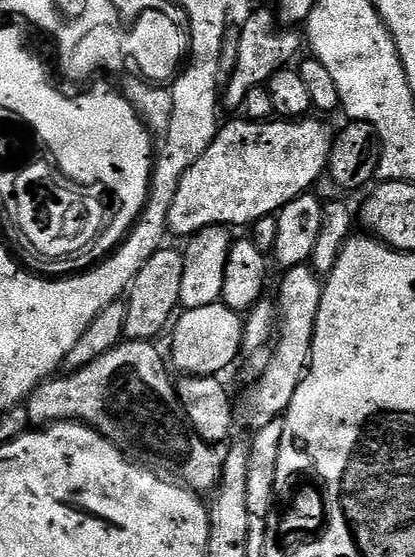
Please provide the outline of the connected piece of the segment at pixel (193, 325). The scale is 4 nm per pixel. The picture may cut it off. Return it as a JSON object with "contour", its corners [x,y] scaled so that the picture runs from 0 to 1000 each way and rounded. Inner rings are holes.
{"contour":[[[535,540],[484,555],[443,557],[419,575],[407,645],[424,668],[492,677],[535,675],[535,666],[581,637],[586,621],[586,573],[578,560],[552,555]],[[441,564],[441,567],[436,567]],[[422,587],[422,596],[419,594]],[[424,659],[424,661],[422,661]]]}

